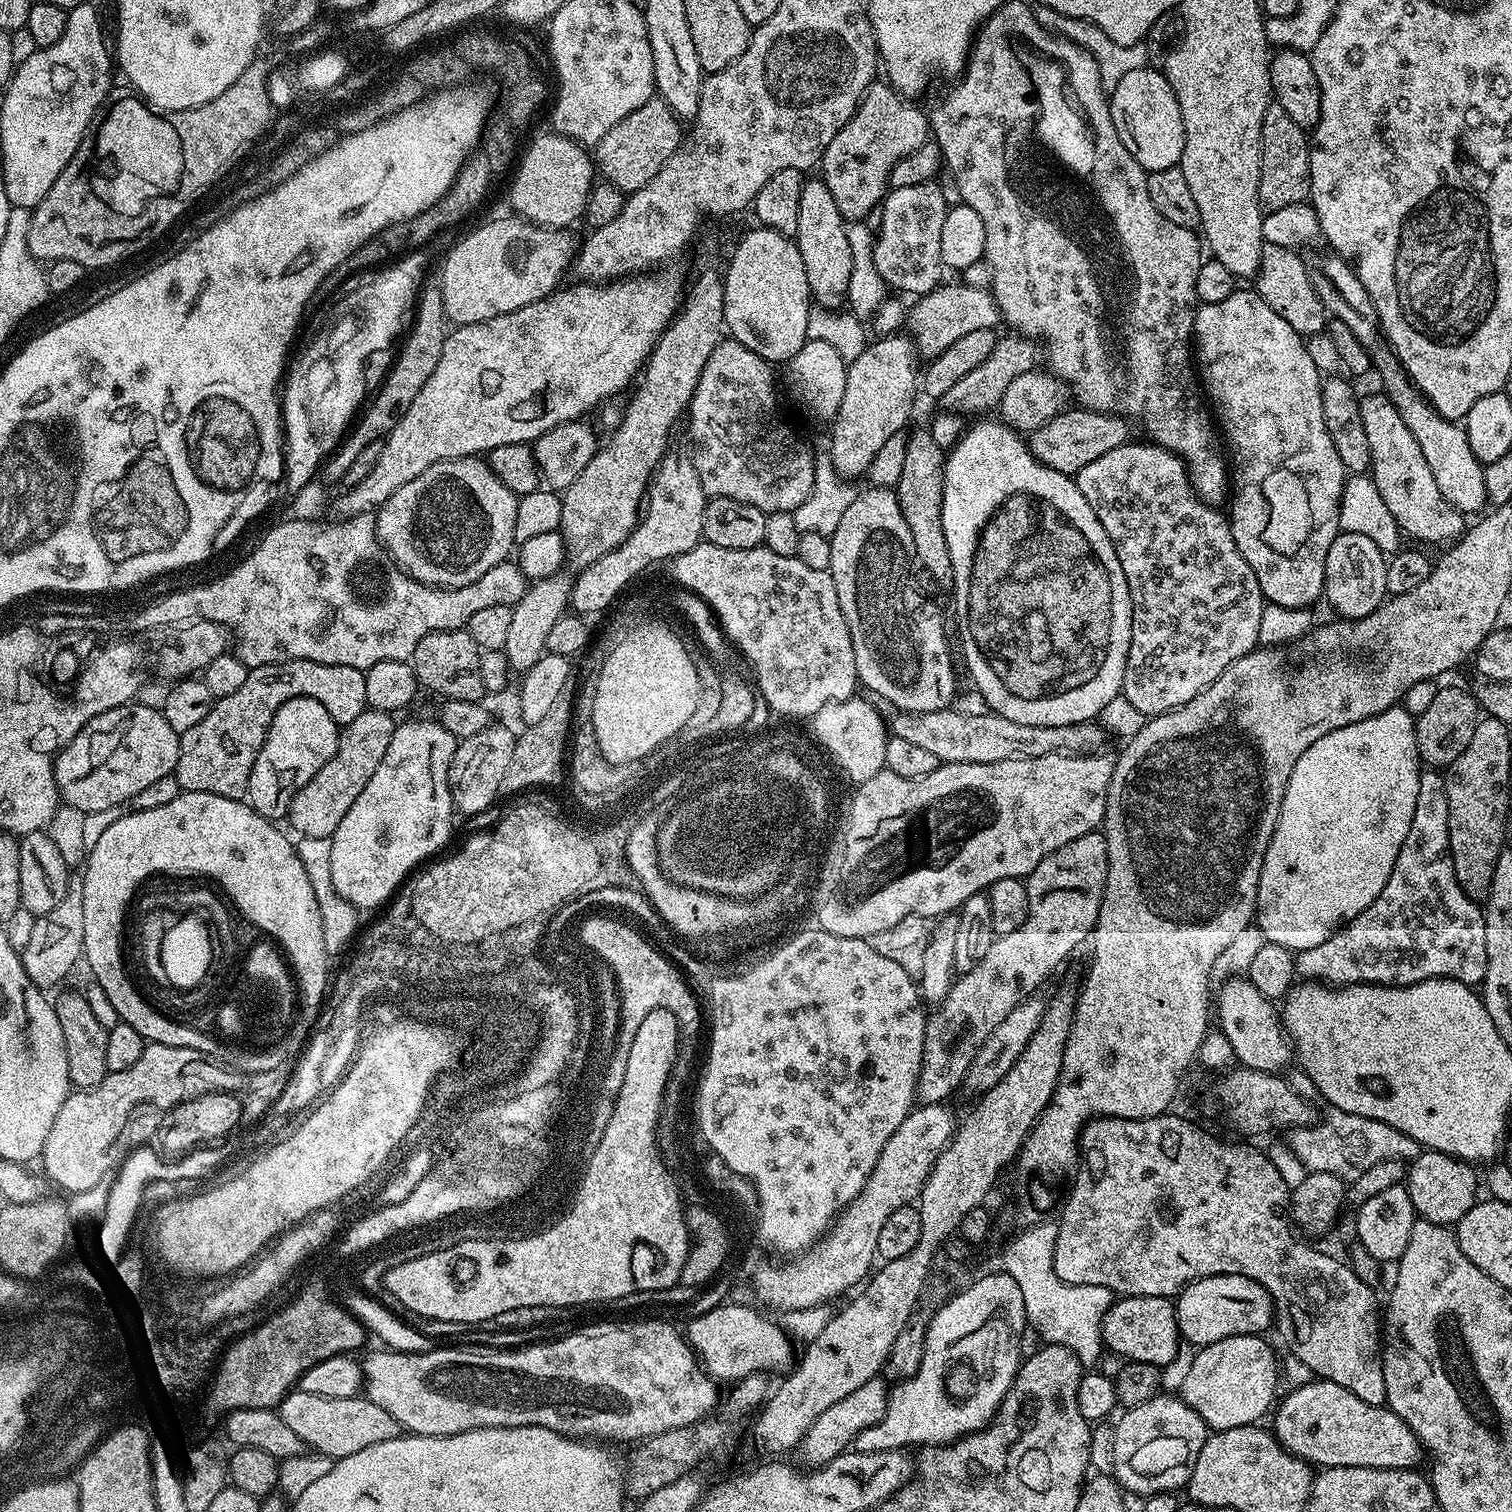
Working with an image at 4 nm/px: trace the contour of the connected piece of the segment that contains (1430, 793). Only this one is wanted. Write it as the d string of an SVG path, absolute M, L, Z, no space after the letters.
M1424 770L1418 782L1418 806L1414 806L1414 822L1410 834L1398 850L1394 870L1382 894L1362 910L1347 925L1339 928L1322 946L1295 953L1296 974L1308 982L1323 982L1329 986L1345 984L1385 984L1406 986L1423 980L1457 980L1469 986L1481 983L1486 974L1486 922L1483 907L1464 893L1454 874L1450 850L1450 802L1446 802L1445 773Z

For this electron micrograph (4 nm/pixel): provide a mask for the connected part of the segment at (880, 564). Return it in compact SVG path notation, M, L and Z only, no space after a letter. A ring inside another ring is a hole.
M875 486L865 487L865 492L861 491L855 498L854 502L850 502L850 506L846 506L846 514L842 514L842 522L838 522L838 530L834 530L834 534L831 539L830 546L830 564L828 566L827 571L831 572L832 577L834 578L834 590L838 590L838 606L842 606L842 614L846 618L846 626L850 626L850 642L854 646L854 662L856 663L856 679L859 681L861 685L864 684L869 688L870 691L873 692L876 696L881 696L882 699L885 700L888 704L893 704L893 709L902 711L902 712L937 712L938 710L942 710L943 708L949 707L953 703L952 695L956 692L956 674L952 670L952 656L948 653L948 632L944 629L944 616L939 612L938 609L935 608L934 605L931 604L930 601L927 600L926 597L923 596L922 593L916 589L916 580L912 577L912 564L914 568L914 553L916 550L916 541L912 539L912 535L910 534L910 526L906 526L906 518L902 518L902 510L900 509L900 503L898 502L898 498L896 497L895 491L891 488L878 488Z

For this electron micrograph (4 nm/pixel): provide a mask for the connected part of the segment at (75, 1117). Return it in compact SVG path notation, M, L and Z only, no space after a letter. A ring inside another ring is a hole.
M145 1043L142 1058L138 1058L130 1070L108 1072L104 1080L93 1088L69 1091L44 1143L43 1175L48 1175L68 1194L98 1186L106 1178L108 1161L112 1160L110 1153L118 1148L118 1134L126 1122L140 1109L164 1112L213 1091L212 1067L213 1061L198 1050Z

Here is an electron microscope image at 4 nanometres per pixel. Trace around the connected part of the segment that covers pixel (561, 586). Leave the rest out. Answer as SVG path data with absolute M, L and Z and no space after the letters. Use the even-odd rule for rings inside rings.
M557 574L545 580L529 583L527 590L524 591L524 597L512 605L510 631L502 651L513 673L526 673L530 670L530 666L539 662L540 657L546 652L547 635L550 634L561 616L569 611L573 577L564 575Z

